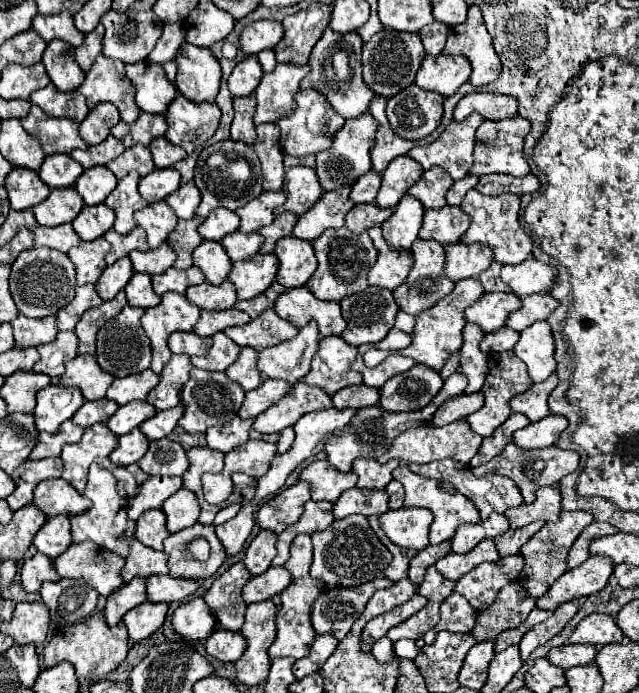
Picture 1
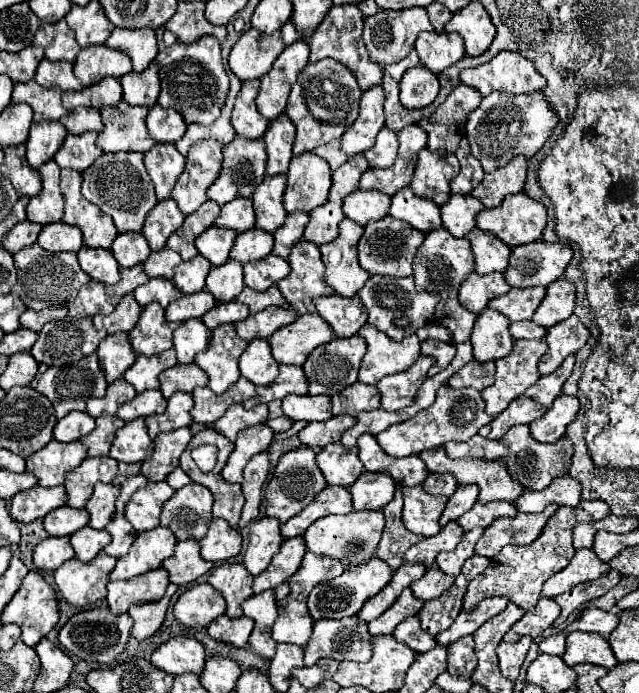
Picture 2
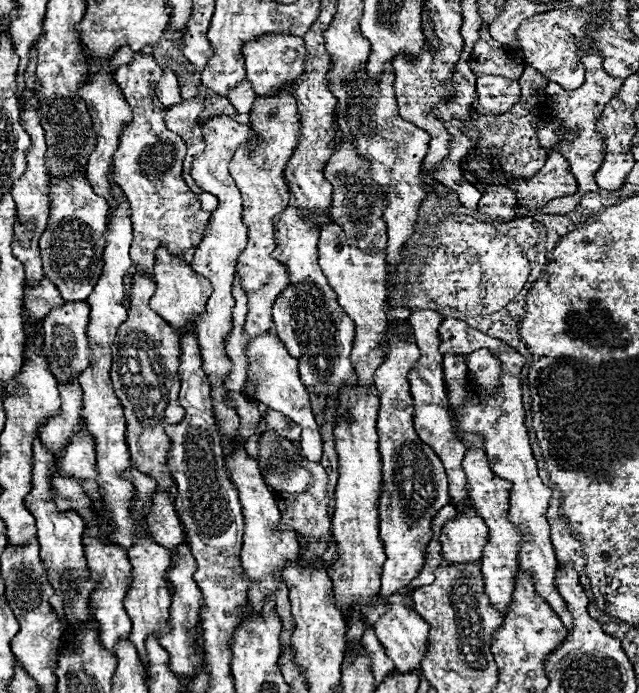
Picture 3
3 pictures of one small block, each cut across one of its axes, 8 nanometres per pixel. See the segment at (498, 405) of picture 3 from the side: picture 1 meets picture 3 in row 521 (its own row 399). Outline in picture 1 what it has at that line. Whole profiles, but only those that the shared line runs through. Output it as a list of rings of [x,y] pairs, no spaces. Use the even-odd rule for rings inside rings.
[[[556,374],[548,376],[544,382],[540,384],[532,384],[526,392],[516,394],[510,400],[510,410],[512,412],[520,412],[524,414],[530,422],[538,422],[540,418],[544,418],[548,414],[548,396],[550,392],[556,388]]]

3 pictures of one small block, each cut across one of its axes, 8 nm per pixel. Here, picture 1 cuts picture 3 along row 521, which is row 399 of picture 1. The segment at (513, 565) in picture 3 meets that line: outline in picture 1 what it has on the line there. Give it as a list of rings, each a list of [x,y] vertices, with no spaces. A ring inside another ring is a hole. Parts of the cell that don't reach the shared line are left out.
[[[514,352],[490,354],[488,356],[488,376],[486,376],[486,382],[484,382],[484,386],[480,390],[484,394],[484,406],[478,412],[466,416],[464,420],[468,422],[468,426],[476,434],[480,434],[484,438],[490,436],[510,416],[510,406],[508,406],[510,398],[516,396],[516,394],[520,394],[520,392],[524,392],[530,384],[532,384],[532,380],[528,378],[528,374],[524,370],[524,364],[520,362],[520,358],[514,356]]]

